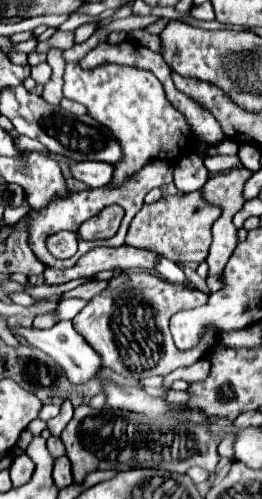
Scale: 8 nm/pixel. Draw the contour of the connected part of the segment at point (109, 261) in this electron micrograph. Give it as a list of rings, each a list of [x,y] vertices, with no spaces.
[[[122,245],[116,249],[108,247],[96,247],[84,257],[78,259],[78,263],[70,269],[58,271],[58,269],[46,269],[44,271],[44,285],[62,285],[72,279],[82,279],[82,277],[94,277],[100,271],[106,269],[120,269],[128,271],[134,267],[142,269],[152,269],[154,263],[160,259],[156,253],[148,253],[130,245]]]

